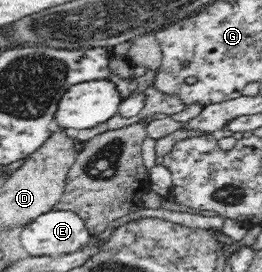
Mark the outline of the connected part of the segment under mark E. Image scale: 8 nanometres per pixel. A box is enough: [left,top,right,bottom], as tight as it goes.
[20,209,90,256]

